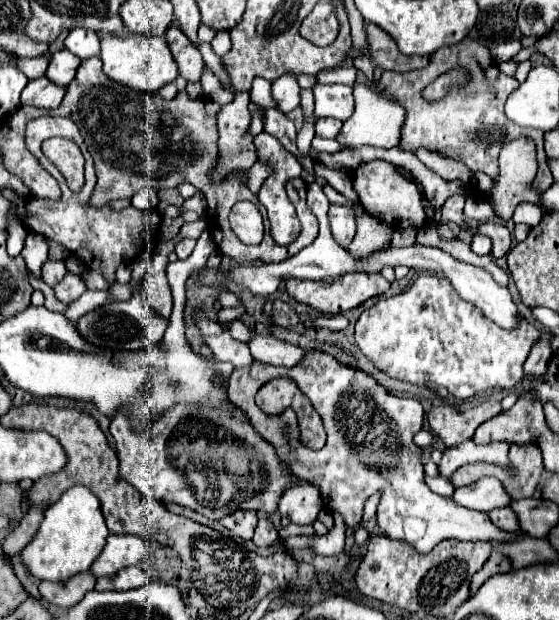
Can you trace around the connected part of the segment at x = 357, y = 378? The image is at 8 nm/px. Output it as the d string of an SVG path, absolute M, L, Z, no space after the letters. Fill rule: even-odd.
M320 349L306 351L302 361L294 367L280 367L254 359L252 365L234 369L228 383L228 395L230 401L248 415L252 427L266 441L278 447L282 447L282 435L278 431L284 423L290 423L290 433L298 453L292 467L294 475L316 485L320 489L324 507L332 513L340 513L348 527L356 527L362 521L362 507L366 499L374 493L382 493L380 511L376 513L380 531L390 539L398 539L414 547L418 553L432 551L436 543L450 537L486 543L506 543L516 537L526 537L522 531L504 533L502 529L494 527L494 523L490 523L488 513L468 511L466 507L458 507L452 497L440 497L432 493L424 481L426 475L422 465L422 447L418 447L412 439L424 423L422 403L418 399L406 399L388 393L370 373L340 363L332 353ZM282 375L298 383L322 417L324 429L328 433L326 445L322 449L314 451L300 441L296 413L266 415L254 403L258 389L266 381Z

